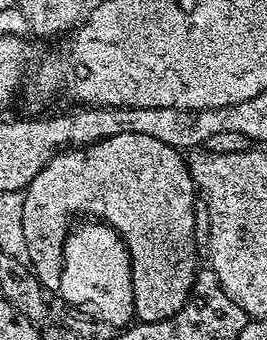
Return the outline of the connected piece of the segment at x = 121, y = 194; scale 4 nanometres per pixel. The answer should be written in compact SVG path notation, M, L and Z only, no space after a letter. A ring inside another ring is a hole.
M117 133L117 137L102 139L88 147L78 147L53 157L53 161L49 161L49 165L45 165L45 169L33 177L24 194L28 264L44 292L58 292L61 285L63 246L73 227L71 218L92 211L95 214L92 216L98 217L120 235L128 249L132 267L134 318L140 323L172 319L190 297L195 280L196 206L197 188L188 160L178 147L165 145L165 141L157 141L157 137L145 137L145 133Z

